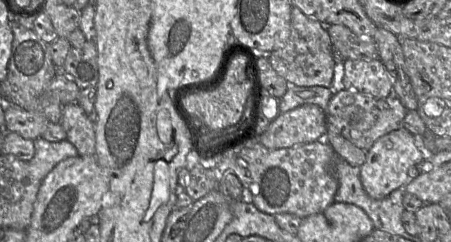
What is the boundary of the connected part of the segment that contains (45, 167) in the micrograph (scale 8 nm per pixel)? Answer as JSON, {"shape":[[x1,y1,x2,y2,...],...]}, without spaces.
{"shape":[[43,138,33,140,35,153,28,162,33,175,42,181,47,174,62,160,78,156,76,147,67,140,50,142]]}

